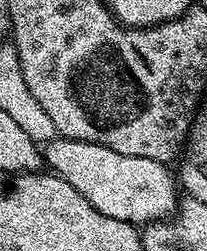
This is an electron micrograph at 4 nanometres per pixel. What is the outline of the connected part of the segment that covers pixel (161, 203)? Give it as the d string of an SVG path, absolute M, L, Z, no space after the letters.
M62 136L46 143L42 151L50 173L73 184L97 212L113 216L113 220L125 220L136 228L148 222L161 222L175 213L175 207L181 201L176 175L166 162L145 160L141 156L121 156L121 152L113 152L113 148Z

